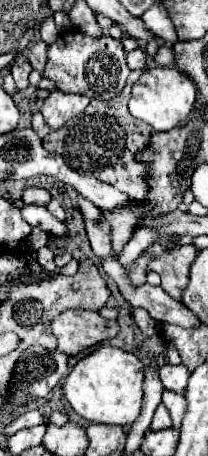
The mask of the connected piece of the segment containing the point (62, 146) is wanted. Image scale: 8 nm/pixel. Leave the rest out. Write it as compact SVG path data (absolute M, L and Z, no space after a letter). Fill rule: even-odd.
M142 70L130 72L130 78L124 90L116 98L108 102L92 100L80 116L72 118L70 122L66 122L66 126L62 126L62 130L50 132L42 140L46 150L50 154L60 154L72 170L80 174L90 174L106 184L112 184L114 188L130 194L134 200L144 200L150 190L148 166L146 162L138 162L136 154L146 150L146 146L150 144L152 130L150 126L146 126L146 122L136 120L128 112L128 96L130 96L132 84L140 78L140 74Z

